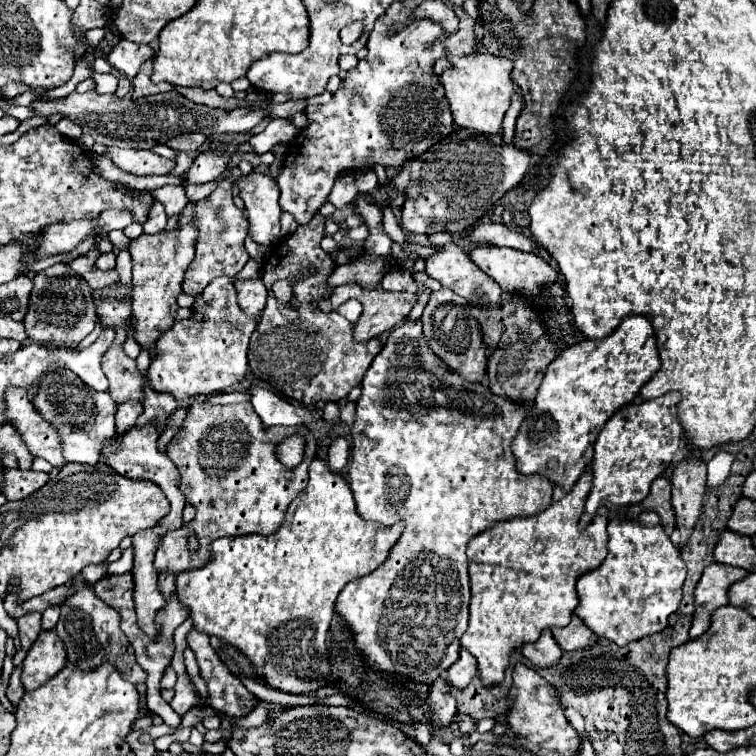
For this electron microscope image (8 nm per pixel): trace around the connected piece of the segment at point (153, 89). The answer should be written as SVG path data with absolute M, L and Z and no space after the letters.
M146 60L142 66L140 66L140 72L132 78L132 98L142 98L142 96L150 96L150 94L158 94L158 92L166 92L166 90L172 90L172 84L168 82L160 82L160 84L154 84L150 80L150 74L152 74L152 60Z

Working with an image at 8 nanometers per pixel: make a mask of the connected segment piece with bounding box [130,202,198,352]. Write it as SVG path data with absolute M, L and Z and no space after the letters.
M188 202L184 212L180 214L178 228L164 230L158 234L142 234L136 240L130 242L130 254L132 254L132 318L136 328L136 340L140 344L146 344L146 348L154 348L154 342L158 336L174 324L176 318L176 296L182 292L182 280L184 272L194 260L194 244L198 240L198 228L194 226L194 210L196 202Z

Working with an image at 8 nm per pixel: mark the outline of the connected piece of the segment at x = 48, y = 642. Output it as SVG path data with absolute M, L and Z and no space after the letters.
M44 630L28 650L22 664L22 684L34 690L60 672L66 664L66 648L54 630Z

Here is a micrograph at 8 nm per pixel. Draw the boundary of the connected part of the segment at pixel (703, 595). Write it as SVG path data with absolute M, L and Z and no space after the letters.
M710 564L704 568L702 578L694 592L694 618L690 626L690 638L698 638L710 626L710 616L718 606L728 604L728 588L730 584L742 580L748 572L736 566L726 564Z

